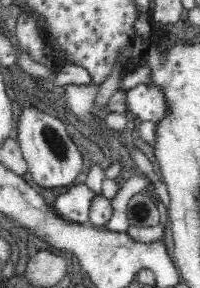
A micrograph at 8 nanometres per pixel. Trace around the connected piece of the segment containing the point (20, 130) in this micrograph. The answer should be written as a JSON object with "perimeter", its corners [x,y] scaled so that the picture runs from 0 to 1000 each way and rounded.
{"perimeter":[[[120,368],[90,403],[80,476],[140,576],[145,611],[185,646],[215,653],[370,646],[365,632],[415,597],[410,521],[365,497],[310,420],[200,385],[185,372]]]}

